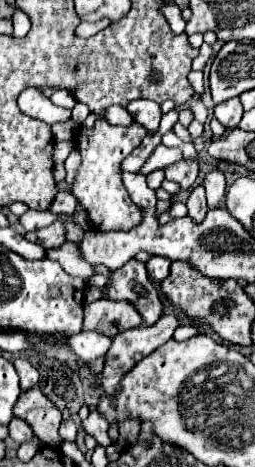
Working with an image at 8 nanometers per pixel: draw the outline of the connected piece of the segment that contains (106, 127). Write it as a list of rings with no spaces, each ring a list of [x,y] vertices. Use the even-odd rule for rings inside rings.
[[[100,118],[96,120],[94,128],[82,130],[82,126],[80,126],[78,132],[74,134],[74,142],[76,142],[76,148],[80,150],[82,164],[74,178],[76,182],[72,186],[72,194],[82,202],[84,210],[88,212],[92,230],[100,230],[100,232],[132,230],[134,226],[138,226],[142,222],[142,212],[130,200],[128,190],[124,188],[120,162],[128,154],[132,154],[134,148],[140,146],[144,136],[146,136],[146,130],[140,124],[132,124],[132,126],[124,128],[124,126],[112,126]]]

